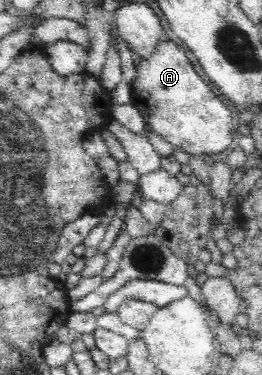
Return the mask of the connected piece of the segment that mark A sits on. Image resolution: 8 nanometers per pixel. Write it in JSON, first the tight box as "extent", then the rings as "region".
{"extent":[132,38,232,156],"region":[[[162,38],[156,49],[148,58],[137,58],[134,62],[136,73],[132,89],[132,104],[140,111],[144,119],[145,134],[148,131],[156,133],[164,141],[172,144],[174,148],[186,152],[190,156],[197,154],[216,155],[226,150],[230,150],[232,144],[232,114],[224,105],[222,97],[216,96],[208,84],[196,73],[194,66],[188,59],[188,54],[184,52],[184,46],[177,42]]]}

